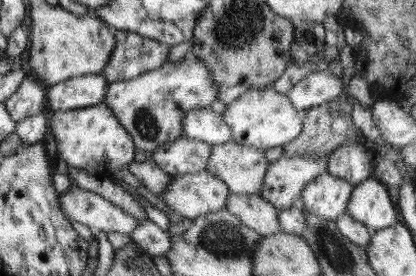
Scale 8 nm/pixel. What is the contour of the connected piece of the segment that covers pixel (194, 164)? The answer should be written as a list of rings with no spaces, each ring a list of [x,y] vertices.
[[[179,138],[158,147],[149,157],[166,174],[185,175],[206,169],[211,157],[212,145],[193,138]]]

